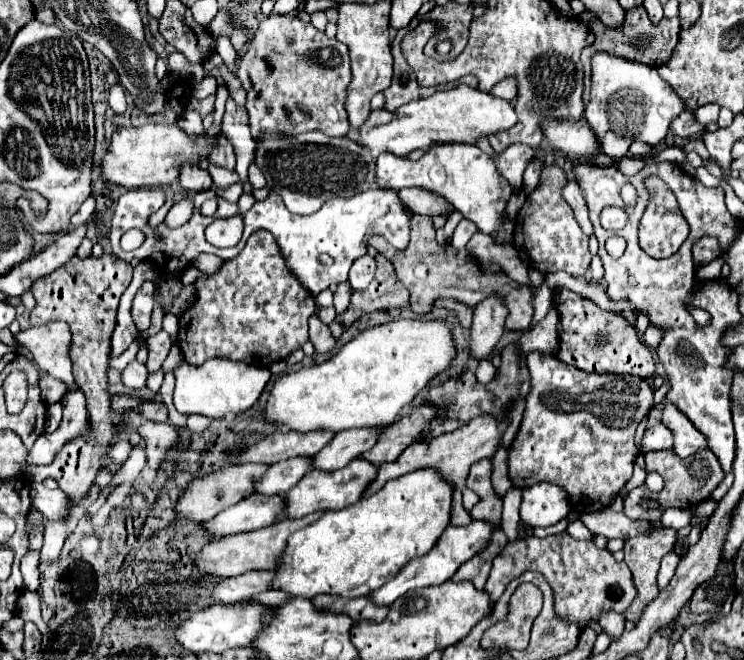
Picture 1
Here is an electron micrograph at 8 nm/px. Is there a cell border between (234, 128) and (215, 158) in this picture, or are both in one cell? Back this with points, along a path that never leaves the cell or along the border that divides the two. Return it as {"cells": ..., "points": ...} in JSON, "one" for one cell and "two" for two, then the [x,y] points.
{"cells":"two","points":[[221,134],[224,134],[226,136],[226,139],[233,145],[237,157],[235,171]]}

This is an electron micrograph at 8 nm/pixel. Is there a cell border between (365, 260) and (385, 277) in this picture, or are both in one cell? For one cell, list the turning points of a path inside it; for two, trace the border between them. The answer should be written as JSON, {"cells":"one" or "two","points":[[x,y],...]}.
{"cells":"two","points":[[355,290],[366,289],[366,287],[370,286],[370,283],[374,280],[375,272],[377,269],[377,261],[375,257]]}

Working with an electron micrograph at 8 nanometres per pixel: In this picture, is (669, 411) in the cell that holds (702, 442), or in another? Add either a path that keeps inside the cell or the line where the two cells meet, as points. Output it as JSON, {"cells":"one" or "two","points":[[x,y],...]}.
{"cells":"one","points":[[689,431]]}

